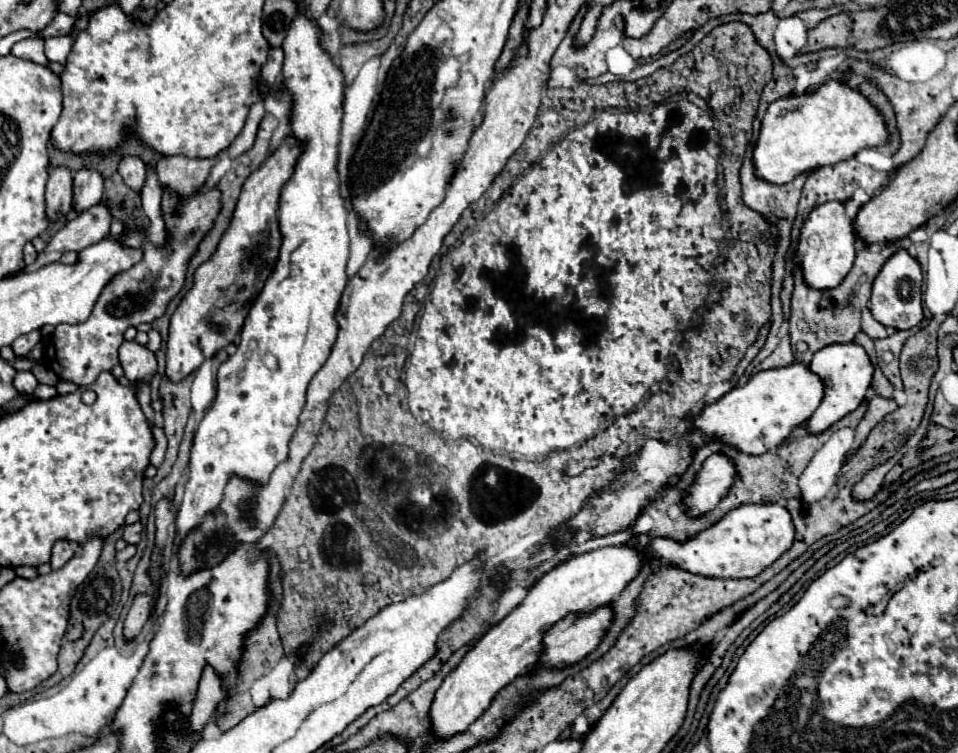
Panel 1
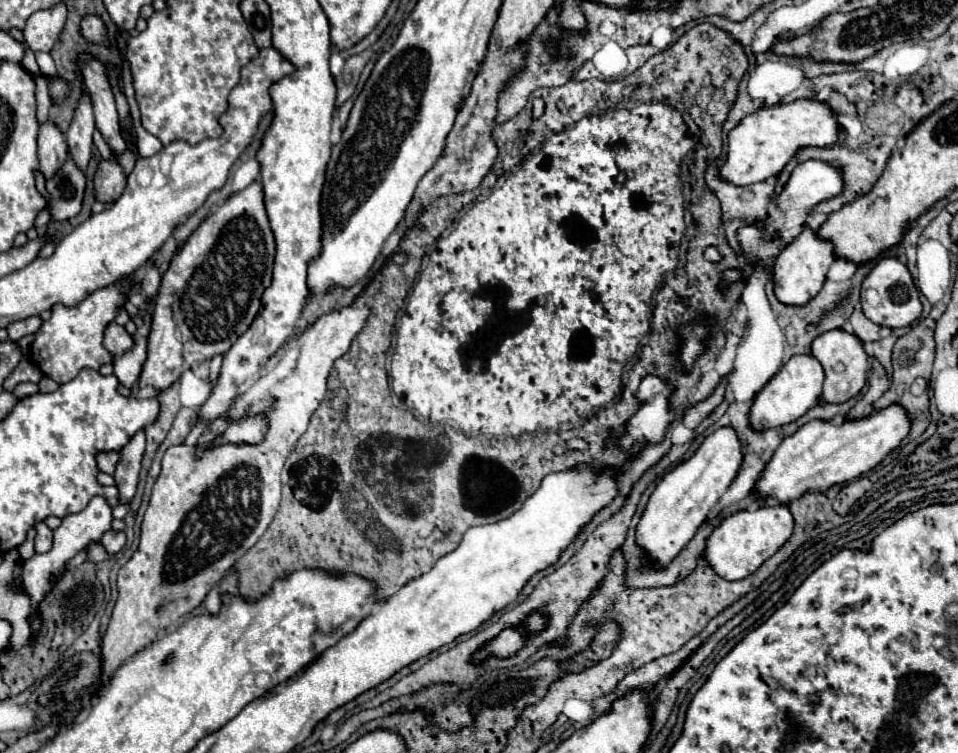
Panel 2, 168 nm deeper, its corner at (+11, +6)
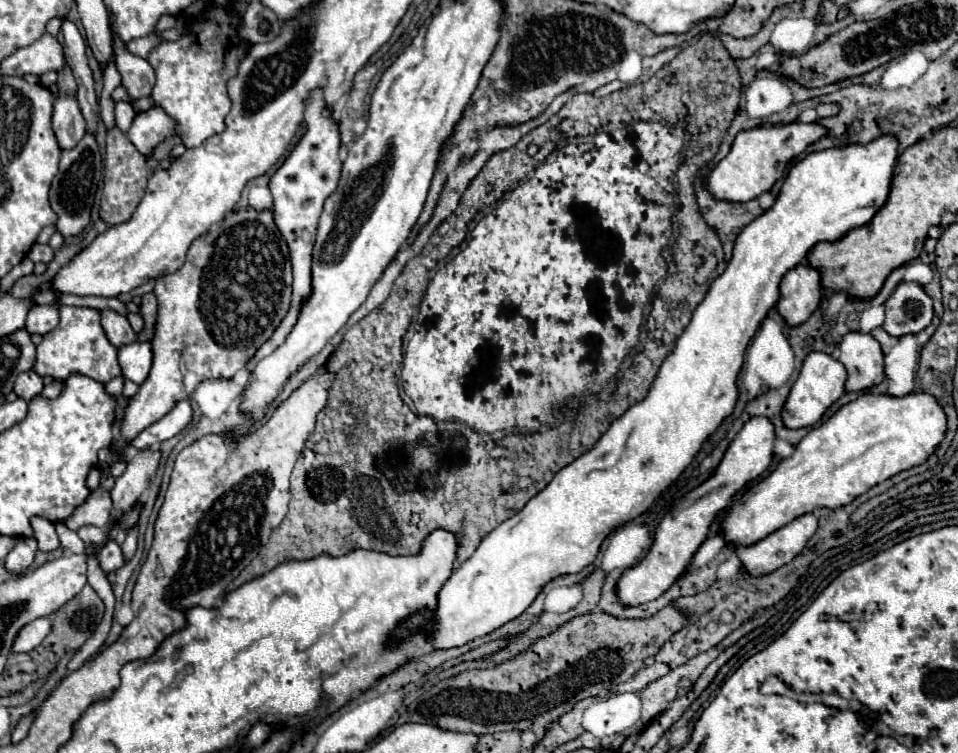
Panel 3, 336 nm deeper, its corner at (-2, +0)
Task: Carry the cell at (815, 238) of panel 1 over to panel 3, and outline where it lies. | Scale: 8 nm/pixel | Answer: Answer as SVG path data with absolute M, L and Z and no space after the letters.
M800 263L786 273L780 285L778 311L788 325L804 323L822 299L822 273L810 263Z

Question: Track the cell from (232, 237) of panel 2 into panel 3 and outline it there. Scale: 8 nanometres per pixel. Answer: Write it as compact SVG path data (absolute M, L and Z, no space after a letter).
M246 207L210 227L206 235L190 245L186 263L178 271L156 279L154 293L158 297L158 323L152 339L154 363L148 379L140 385L124 411L120 427L122 435L112 445L118 449L126 449L142 429L164 417L178 401L188 399L200 381L214 377L228 379L236 371L244 369L246 361L266 339L272 337L274 329L284 319L292 293L292 267L286 241L274 223L272 211Z

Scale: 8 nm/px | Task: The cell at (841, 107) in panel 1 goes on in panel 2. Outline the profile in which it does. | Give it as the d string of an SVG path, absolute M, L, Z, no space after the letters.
M801 99L785 105L761 107L743 117L727 135L727 159L719 167L717 177L731 185L751 185L775 177L801 147L831 147L839 141L837 113L815 99Z

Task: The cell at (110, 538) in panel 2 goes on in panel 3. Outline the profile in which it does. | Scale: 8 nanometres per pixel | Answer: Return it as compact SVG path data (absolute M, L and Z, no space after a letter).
M110 541L104 545L104 549L98 553L98 561L104 571L116 571L126 563L122 547L116 541Z

